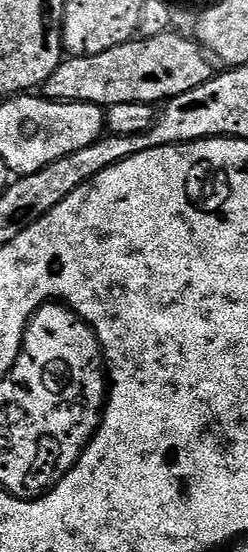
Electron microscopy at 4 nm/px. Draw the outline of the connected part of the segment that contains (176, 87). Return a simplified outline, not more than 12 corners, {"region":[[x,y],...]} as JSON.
{"region":[[177,31],[70,56],[46,80],[63,104],[161,105],[212,75]]}

